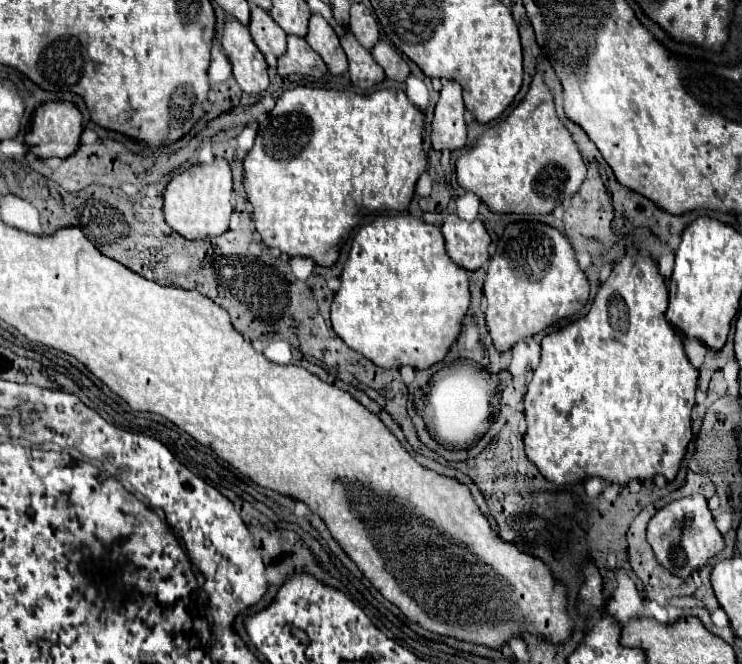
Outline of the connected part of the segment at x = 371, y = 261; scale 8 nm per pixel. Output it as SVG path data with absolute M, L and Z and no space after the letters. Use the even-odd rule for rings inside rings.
M382 215L370 225L364 225L352 241L340 283L342 285L332 303L332 329L350 349L362 353L382 369L398 369L404 365L428 369L442 361L450 345L460 335L460 325L470 301L468 273L454 265L454 261L446 255L440 227L428 225L412 215Z

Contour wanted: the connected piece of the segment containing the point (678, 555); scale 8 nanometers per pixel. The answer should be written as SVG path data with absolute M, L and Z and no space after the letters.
M690 495L662 507L648 523L646 537L660 565L680 579L690 577L696 569L704 567L708 559L716 557L724 549L724 537L716 529L716 523L706 505L706 499L700 495Z

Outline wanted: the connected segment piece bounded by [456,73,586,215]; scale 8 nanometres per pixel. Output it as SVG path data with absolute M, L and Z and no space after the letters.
M540 73L534 75L524 101L520 101L520 105L514 107L514 111L504 121L490 127L478 139L478 145L456 161L456 177L458 177L458 185L478 195L480 201L486 203L492 213L546 215L546 213L552 213L558 203L562 203L566 197L578 191L578 187L582 185L586 177L586 167L580 161L580 153L568 129L564 129L564 125L556 117L552 93L544 85Z

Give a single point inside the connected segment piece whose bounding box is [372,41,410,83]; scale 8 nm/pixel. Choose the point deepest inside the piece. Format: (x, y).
(385, 55)

